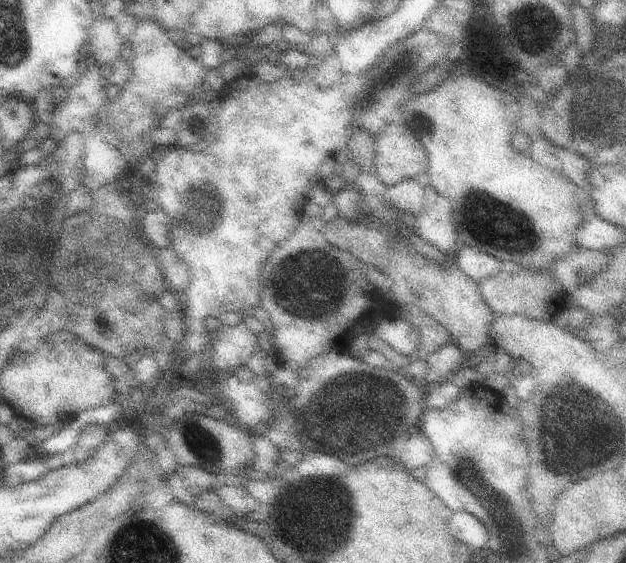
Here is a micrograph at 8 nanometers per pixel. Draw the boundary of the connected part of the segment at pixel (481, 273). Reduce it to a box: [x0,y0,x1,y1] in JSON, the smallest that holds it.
[456,245,502,283]

